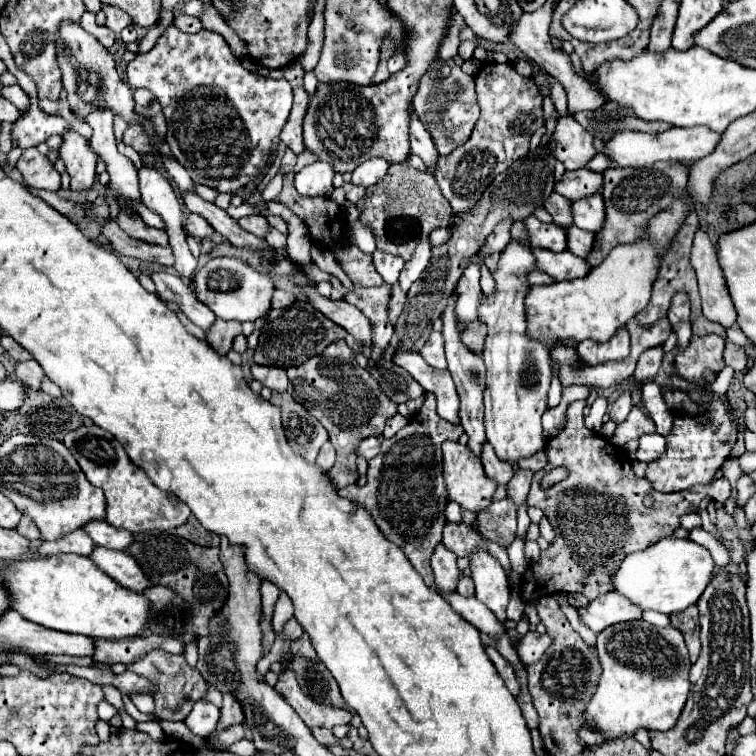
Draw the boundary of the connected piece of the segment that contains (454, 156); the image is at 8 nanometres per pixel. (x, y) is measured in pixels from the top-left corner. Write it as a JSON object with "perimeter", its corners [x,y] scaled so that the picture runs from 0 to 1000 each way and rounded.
{"perimeter":[[[646,82],[632,93],[627,103],[630,130],[635,140],[630,169],[608,196],[601,196],[593,206],[579,209],[579,225],[574,230],[601,283],[622,278],[656,230],[667,228],[680,212],[693,209],[698,204],[704,177],[720,164],[717,127],[712,122],[712,114],[706,106],[688,101],[675,82]]]}

